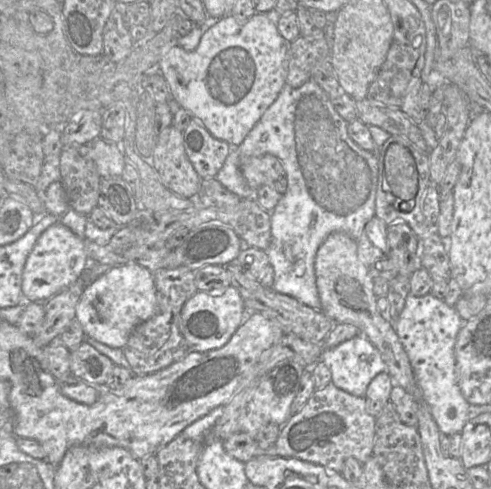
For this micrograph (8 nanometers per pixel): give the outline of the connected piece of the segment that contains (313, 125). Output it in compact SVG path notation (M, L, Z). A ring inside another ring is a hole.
M312 78L299 88L285 84L276 100L268 107L244 141L238 147L232 148L215 177L226 189L241 199L257 201L257 190L252 189L245 181L241 164L248 157L265 154L271 154L280 160L286 172L288 185L286 193L281 196L270 213L272 242L266 253L274 270L272 289L315 310L321 310L314 269L320 245L334 232L346 233L358 241L365 225L375 216L378 158L376 153L359 147L349 137L347 127L348 122L337 113L328 94ZM297 262L302 262L305 266L302 276L294 273L294 265Z

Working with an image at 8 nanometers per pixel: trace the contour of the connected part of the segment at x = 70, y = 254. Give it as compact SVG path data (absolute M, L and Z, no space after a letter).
M60 222L53 224L40 235L25 262L21 283L25 301L43 303L49 300L81 280L88 265L86 241Z

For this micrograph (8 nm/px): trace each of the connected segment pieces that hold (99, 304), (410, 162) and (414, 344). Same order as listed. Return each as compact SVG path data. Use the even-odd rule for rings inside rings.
M124 264L112 267L85 286L76 306L76 320L81 324L85 338L90 337L109 347L122 349L136 326L151 318L155 308L153 273L138 264Z
M398 143L391 144L385 154L384 170L395 197L408 201L416 195L418 170L409 149Z
M409 293L401 314L392 323L423 392L423 400L440 432L449 437L461 433L472 418L472 406L461 394L457 383L454 350L457 334L465 322L454 307L448 306L431 293L422 297ZM450 409L455 410L454 417L448 414Z

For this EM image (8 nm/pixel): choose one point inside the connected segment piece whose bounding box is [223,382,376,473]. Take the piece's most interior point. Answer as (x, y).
(333, 425)

